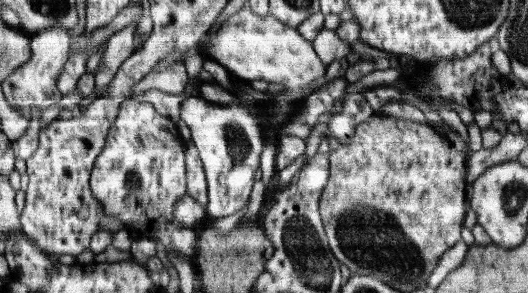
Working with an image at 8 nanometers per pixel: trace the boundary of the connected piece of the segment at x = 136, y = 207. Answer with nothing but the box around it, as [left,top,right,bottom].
[92,96,199,264]

